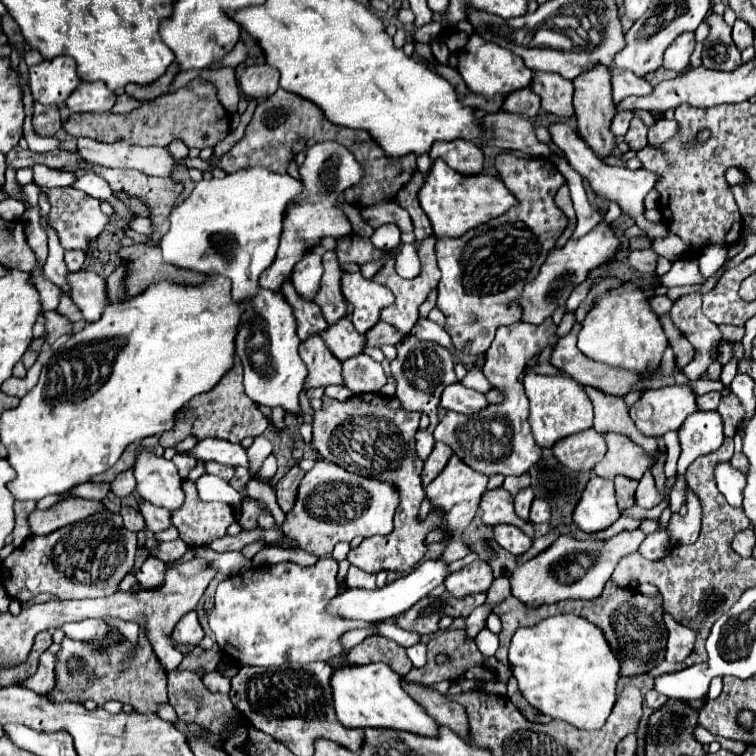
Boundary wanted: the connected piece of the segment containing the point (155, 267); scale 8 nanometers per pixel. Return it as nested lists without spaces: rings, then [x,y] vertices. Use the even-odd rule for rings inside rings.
[[[137,243],[131,247],[119,249],[117,255],[121,257],[123,263],[127,263],[127,277],[125,277],[125,285],[123,285],[127,297],[139,295],[151,283],[157,283],[157,281],[199,285],[207,279],[207,275],[203,275],[203,273],[179,269],[179,267],[165,263],[159,247]]]

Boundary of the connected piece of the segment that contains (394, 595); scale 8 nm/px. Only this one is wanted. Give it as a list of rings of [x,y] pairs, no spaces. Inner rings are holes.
[[[429,559],[423,561],[421,565],[417,565],[409,575],[397,579],[391,585],[385,585],[383,589],[347,589],[345,593],[339,593],[335,599],[331,599],[327,611],[331,615],[341,615],[345,619],[363,619],[363,621],[385,621],[385,619],[393,619],[395,615],[401,615],[403,611],[407,611],[409,607],[413,607],[419,599],[427,597],[437,585],[441,585],[447,577],[447,563],[439,561],[439,559]]]

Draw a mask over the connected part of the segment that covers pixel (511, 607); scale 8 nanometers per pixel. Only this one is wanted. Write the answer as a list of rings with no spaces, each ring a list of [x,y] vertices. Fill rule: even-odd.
[[[507,597],[505,601],[499,603],[499,617],[503,621],[503,631],[499,635],[499,661],[503,665],[507,665],[507,649],[509,649],[509,641],[513,637],[513,633],[519,627],[529,627],[535,625],[535,609],[525,607],[519,599]]]

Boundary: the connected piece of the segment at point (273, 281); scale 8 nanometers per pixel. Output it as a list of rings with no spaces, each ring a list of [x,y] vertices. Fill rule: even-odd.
[[[323,141],[305,149],[305,161],[299,165],[299,181],[303,183],[303,193],[297,195],[285,209],[283,239],[275,263],[271,263],[271,267],[259,279],[259,285],[263,289],[279,293],[281,285],[285,281],[291,281],[295,263],[301,261],[309,251],[313,251],[323,237],[339,239],[351,235],[351,223],[339,209],[339,197],[345,189],[357,185],[363,175],[363,167],[357,163],[353,153],[337,141]]]

